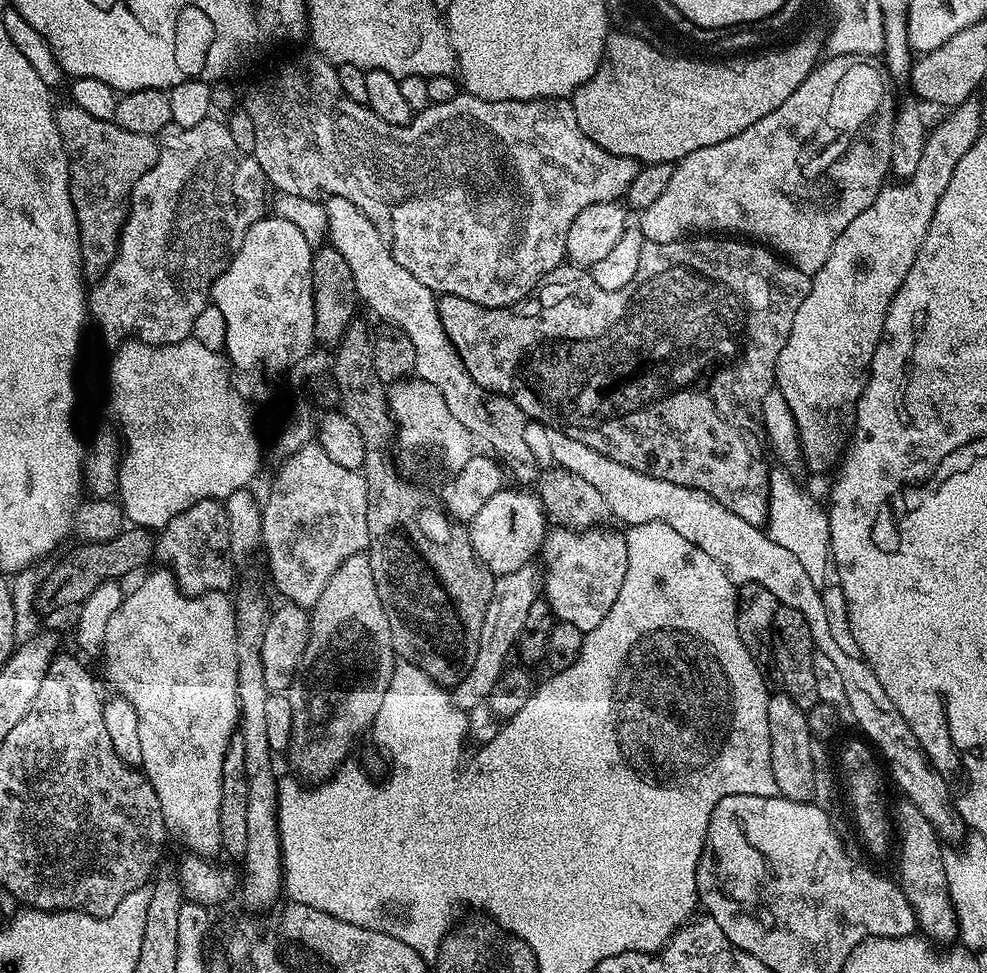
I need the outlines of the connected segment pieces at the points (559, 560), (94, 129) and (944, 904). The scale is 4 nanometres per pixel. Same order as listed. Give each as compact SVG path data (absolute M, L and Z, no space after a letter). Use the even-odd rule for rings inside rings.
M556 526L544 537L542 545L542 557L548 567L548 577L542 580L542 596L552 607L552 615L557 621L565 620L578 630L587 633L594 630L610 614L610 606L618 598L618 590L622 590L622 578L626 578L626 566L628 565L628 542L623 535L604 527L590 527L583 530Z
M67 102L55 109L58 134L64 143L68 155L68 173L70 174L70 194L76 211L76 221L80 231L80 263L84 265L84 275L88 278L99 278L114 262L116 251L120 248L120 236L130 211L132 188L154 165L160 156L160 145L146 134L133 134L131 130L122 130L115 122L102 121L91 117L73 102Z
M911 802L903 803L895 805L894 808L894 832L898 837L898 852L900 848L898 883L906 894L906 902L910 902L916 915L919 931L933 945L948 946L959 937L960 927L956 921L956 911L946 882L946 848L934 826L922 814L922 810L918 810L918 806Z

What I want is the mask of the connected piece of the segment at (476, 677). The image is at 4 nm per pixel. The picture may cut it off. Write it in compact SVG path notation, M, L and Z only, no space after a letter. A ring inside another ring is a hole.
M532 566L519 568L505 576L496 576L495 581L496 585L490 594L490 606L486 606L486 618L482 618L482 638L478 642L474 666L470 666L470 674L466 674L466 678L456 681L454 704L461 710L469 710L485 703L497 691L509 663L508 655L513 655L516 642L522 634L522 626L526 626L530 606L538 598L538 576L536 580Z

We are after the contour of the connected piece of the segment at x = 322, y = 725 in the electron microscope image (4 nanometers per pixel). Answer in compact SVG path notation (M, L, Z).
M367 555L351 556L334 570L334 578L326 582L320 597L310 609L312 625L306 654L302 654L300 673L294 678L286 695L292 711L292 764L305 772L312 780L323 781L340 771L344 760L352 752L356 739L371 729L378 710L382 710L382 698L390 686L390 678L398 657L392 648L390 622L382 598L378 598L378 586L374 582L374 570Z

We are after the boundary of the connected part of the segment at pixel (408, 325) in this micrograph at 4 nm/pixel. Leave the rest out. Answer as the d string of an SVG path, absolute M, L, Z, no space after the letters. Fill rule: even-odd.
M328 196L323 201L328 215L327 239L331 247L339 250L342 258L346 258L346 266L350 266L350 274L354 274L354 286L357 297L381 321L398 326L410 338L410 346L414 346L416 359L415 375L436 387L440 380L440 372L444 372L444 380L452 381L453 376L464 376L468 369L464 365L463 355L448 336L447 330L440 321L440 310L437 297L431 288L425 286L410 270L398 266L387 240L380 231L370 223L346 198Z

